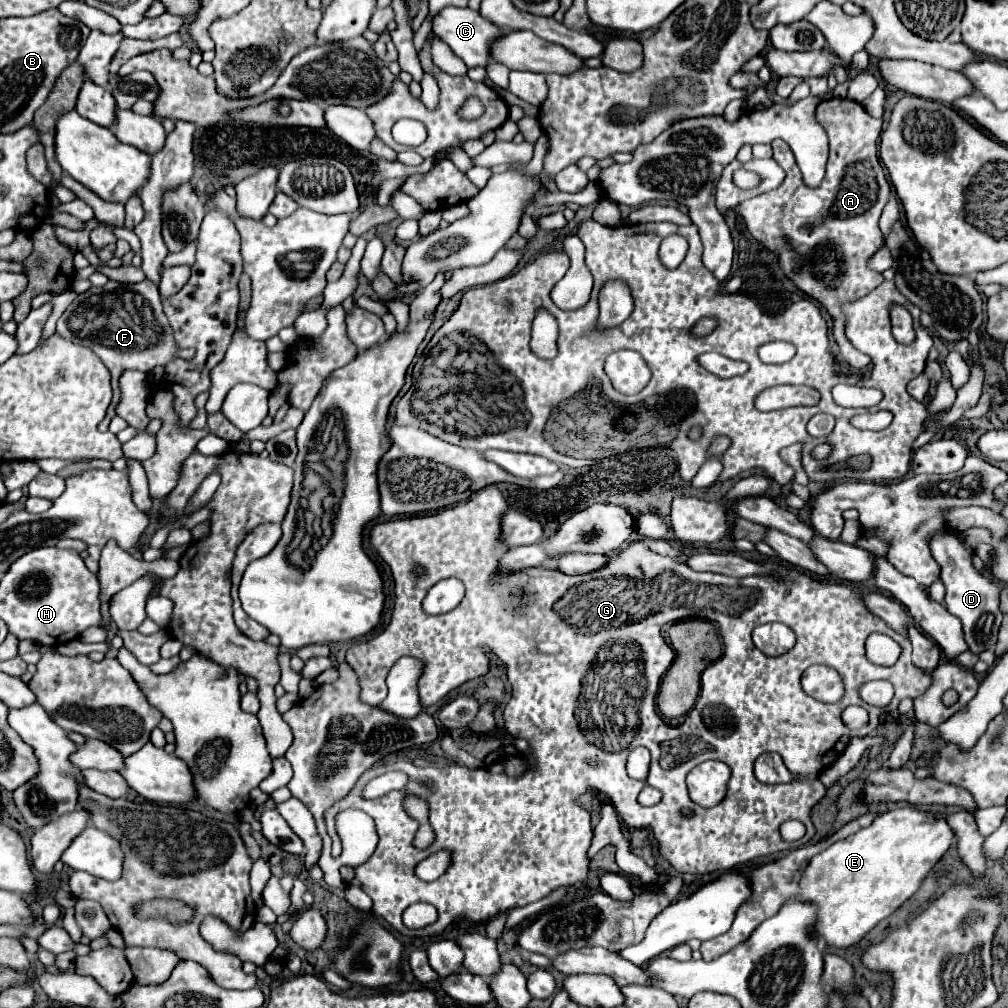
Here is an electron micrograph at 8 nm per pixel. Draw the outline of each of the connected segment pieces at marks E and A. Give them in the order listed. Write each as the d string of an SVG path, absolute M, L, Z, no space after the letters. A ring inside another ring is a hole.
M918 806L890 808L876 816L868 828L814 856L804 872L802 892L796 900L818 906L814 934L824 938L828 946L848 948L858 944L866 932L918 892L924 878L942 860L952 842L954 830L948 828L946 812Z
M832 98L820 102L816 118L822 122L830 140L830 158L826 176L818 188L808 188L802 182L800 168L784 140L774 140L774 160L786 170L786 180L780 188L746 200L734 208L746 222L748 232L778 256L778 264L796 288L818 300L832 316L834 340L842 358L852 368L866 368L870 358L852 348L844 336L844 316L840 312L842 300L854 300L872 292L882 284L882 274L866 266L872 252L884 244L878 228L882 208L890 198L890 184L878 160L878 138L882 120L872 118L858 102L848 98Z

